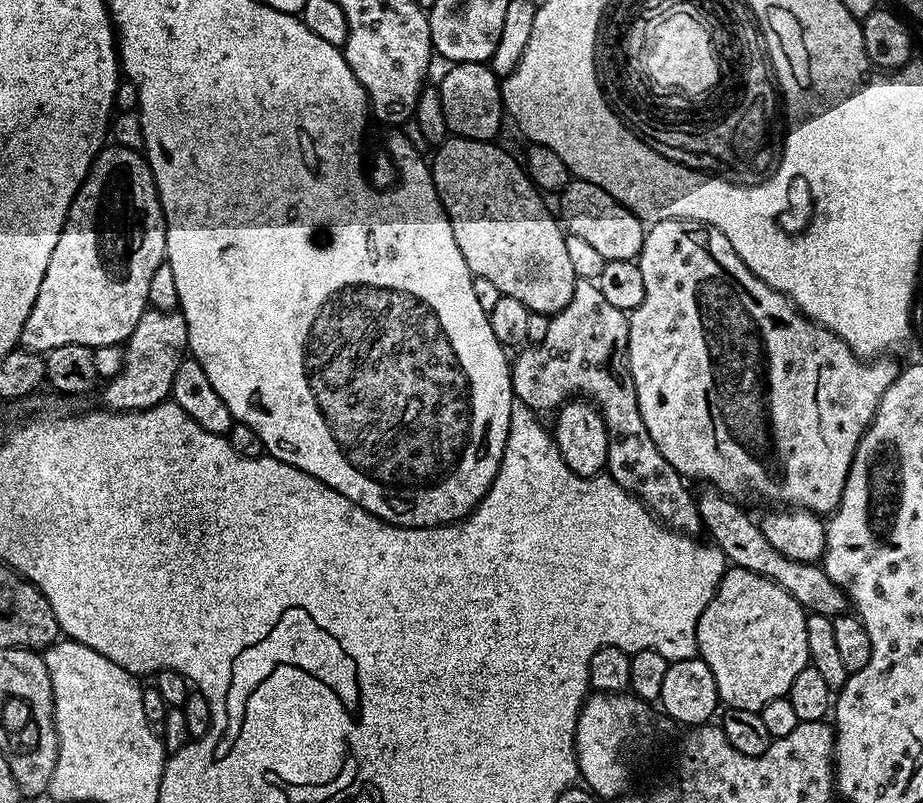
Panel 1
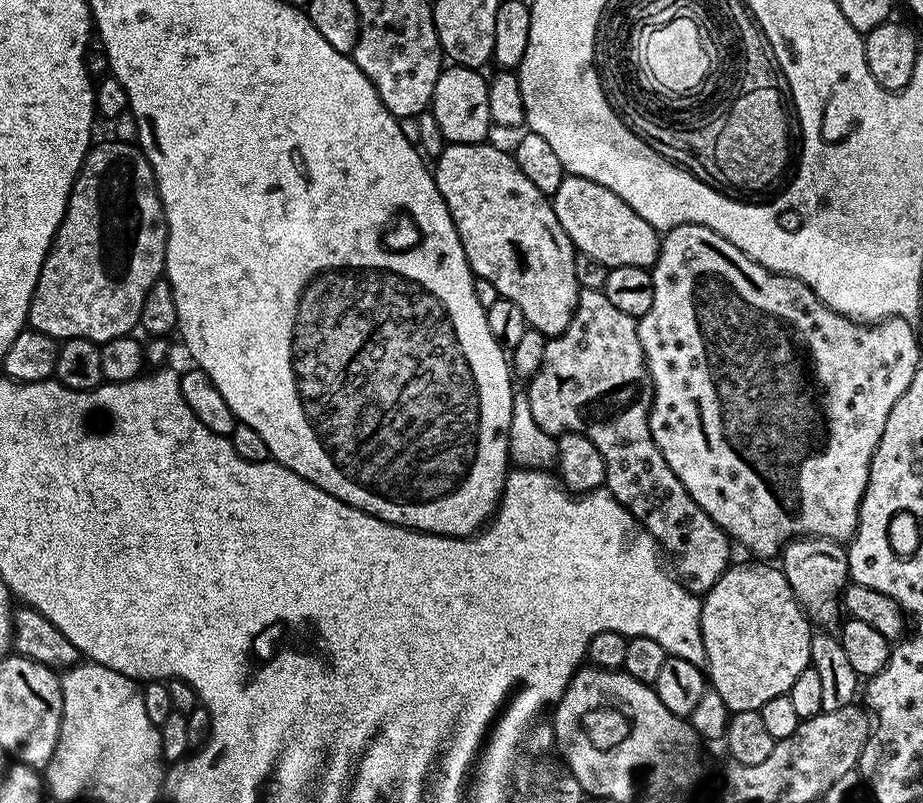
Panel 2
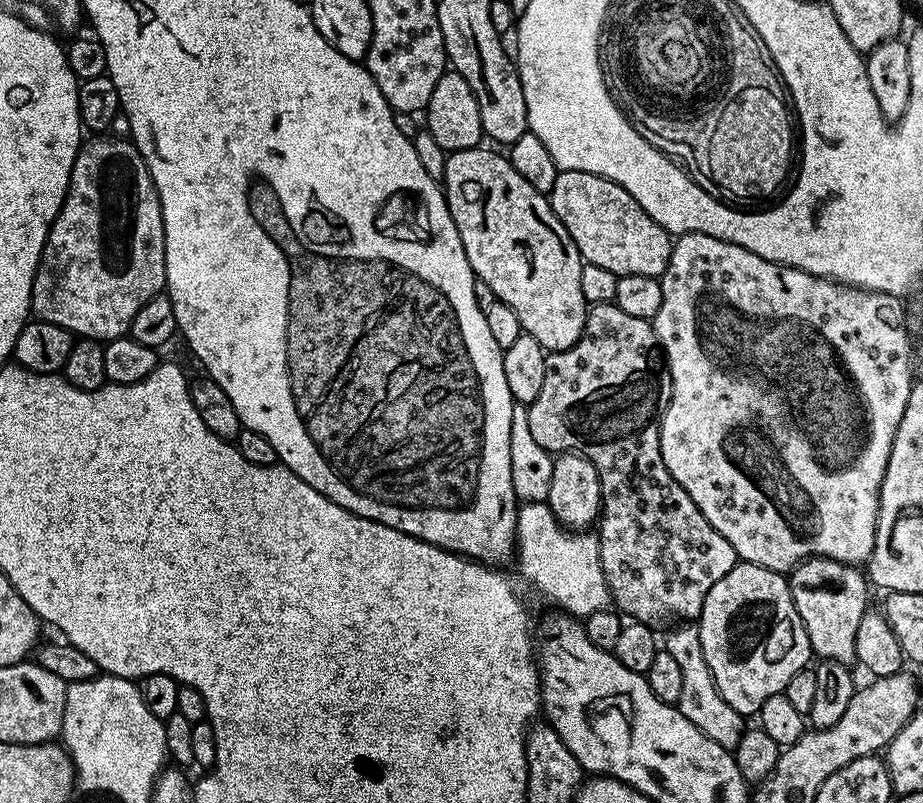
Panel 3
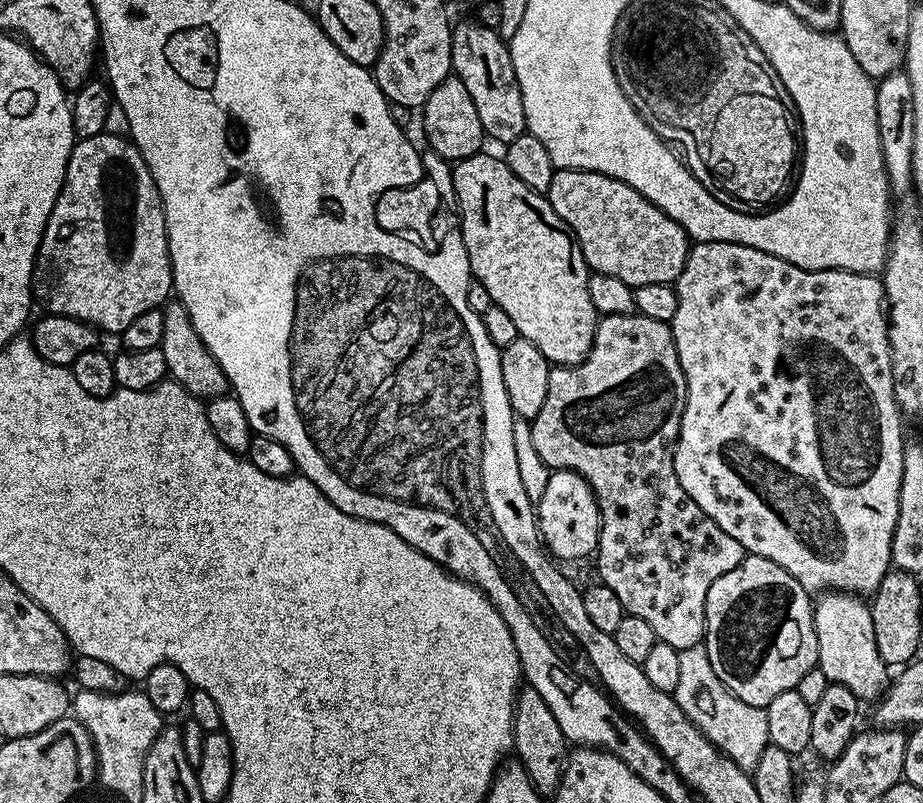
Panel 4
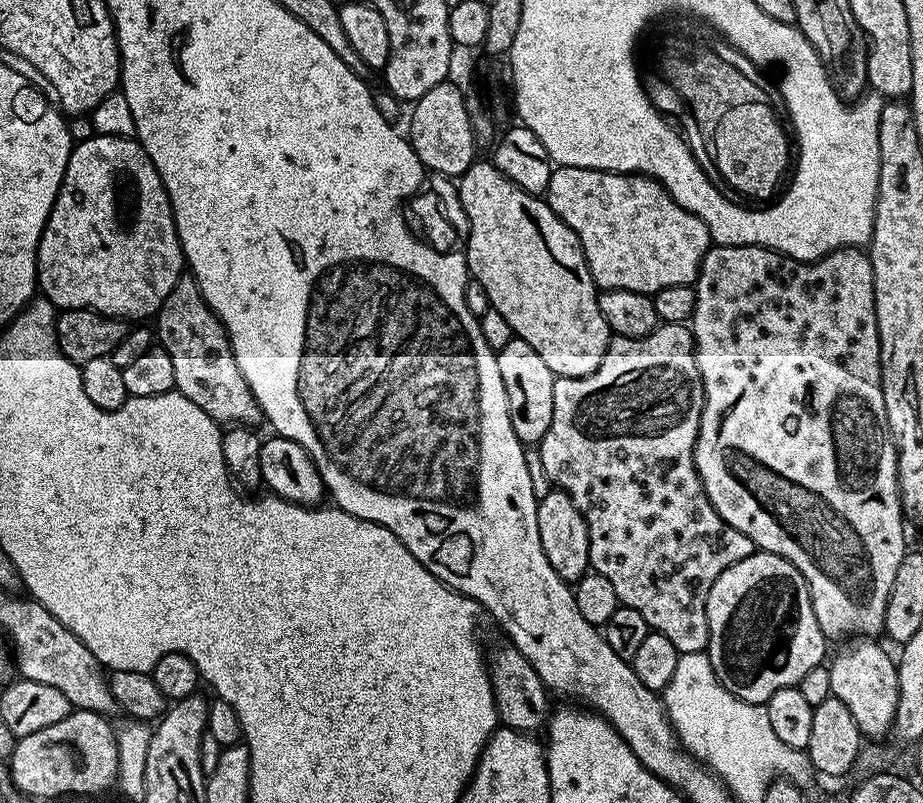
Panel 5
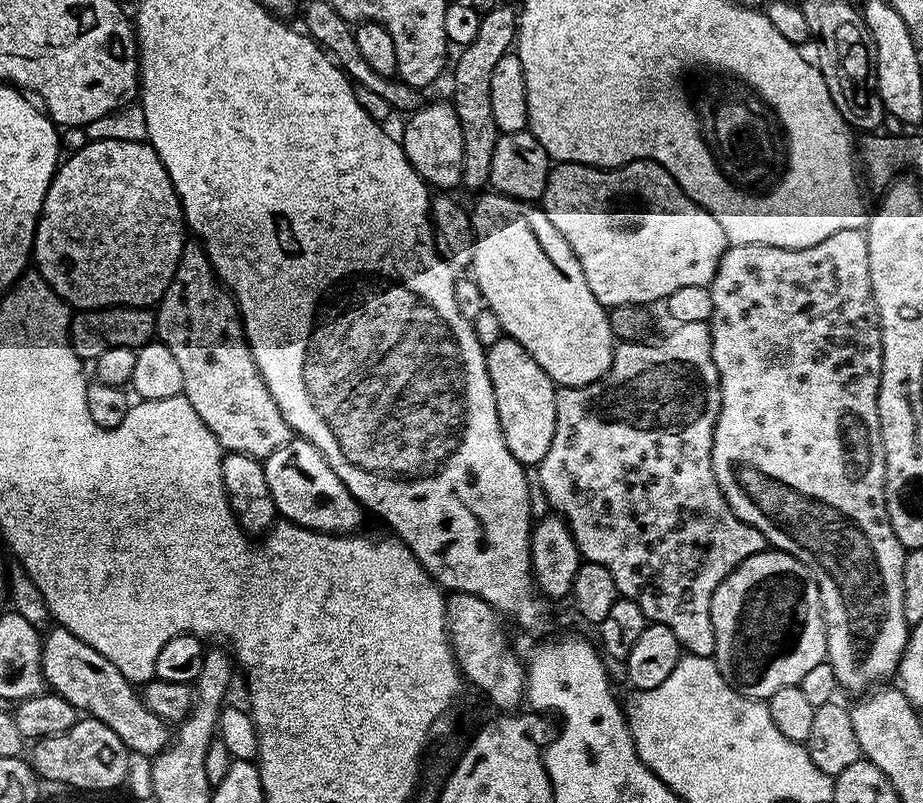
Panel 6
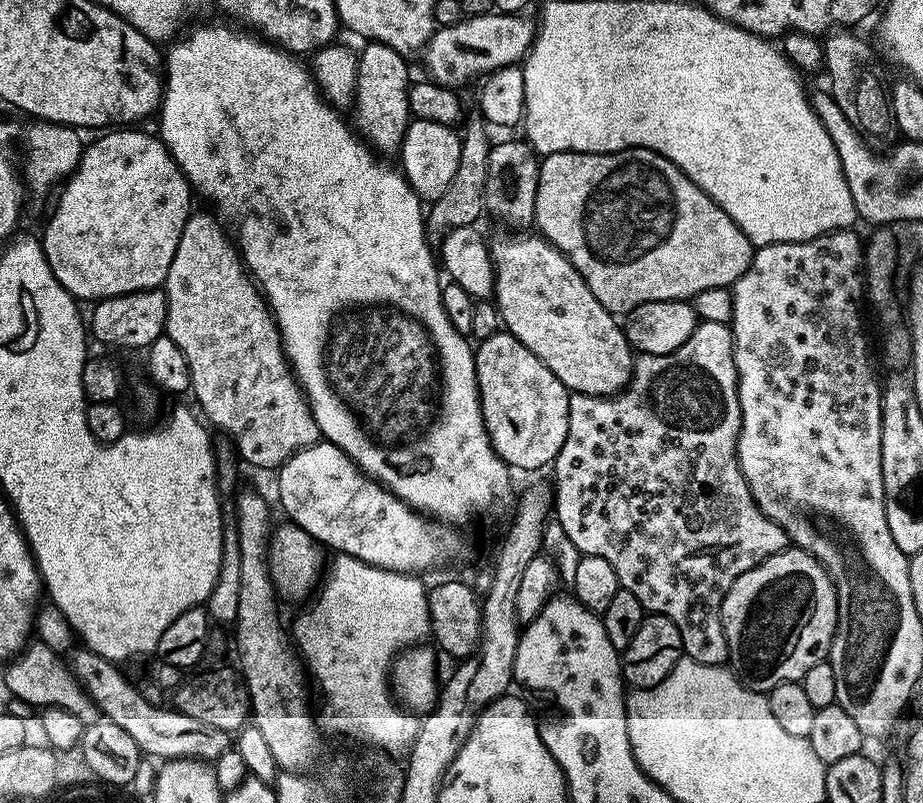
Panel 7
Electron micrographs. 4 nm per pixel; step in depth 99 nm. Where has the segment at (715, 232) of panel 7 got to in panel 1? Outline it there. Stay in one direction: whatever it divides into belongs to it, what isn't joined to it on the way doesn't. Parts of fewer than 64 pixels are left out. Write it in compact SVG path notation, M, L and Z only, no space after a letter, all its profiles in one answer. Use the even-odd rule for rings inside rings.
M572 178L569 179L564 191L559 193L558 200L560 200L558 216L566 229L567 235L583 238L587 244L594 246L594 250L598 250L598 254L602 254L605 262L610 260L636 260L639 257L646 231L645 221L639 220L630 209L619 204L609 192L602 190L602 186L594 186L594 182L589 180Z

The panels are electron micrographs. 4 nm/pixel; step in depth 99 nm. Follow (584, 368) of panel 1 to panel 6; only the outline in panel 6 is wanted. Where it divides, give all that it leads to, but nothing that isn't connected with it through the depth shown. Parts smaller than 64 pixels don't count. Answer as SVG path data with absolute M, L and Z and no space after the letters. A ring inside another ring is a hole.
M686 322L675 325L671 330L673 332L665 340L658 341L657 344L652 344L653 342L617 343L612 354L612 370L607 372L601 380L595 380L594 383L581 388L557 387L554 442L550 442L550 450L546 450L546 458L542 458L538 469L549 509L564 517L581 557L587 562L598 562L598 566L606 566L606 570L610 570L610 574L614 574L617 593L623 599L638 602L642 614L651 623L670 626L670 630L674 630L674 638L678 638L680 647L685 653L694 656L715 657L714 626L710 618L710 602L714 598L714 590L718 590L720 583L742 561L765 551L766 541L761 532L739 520L734 514L734 510L730 510L730 506L723 494L720 493L720 487L714 478L712 435L720 413L720 402L715 395L708 396L708 388L719 389L720 375L714 366L712 357L711 327L702 322Z

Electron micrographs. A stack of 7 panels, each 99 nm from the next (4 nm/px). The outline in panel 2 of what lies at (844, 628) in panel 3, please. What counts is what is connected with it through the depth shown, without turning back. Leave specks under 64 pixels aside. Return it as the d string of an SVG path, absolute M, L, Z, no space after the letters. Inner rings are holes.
M801 536L799 540L790 540L784 545L778 560L792 593L813 625L832 626L828 624L841 619L842 593L844 585L850 580L848 550L841 541L821 536Z

